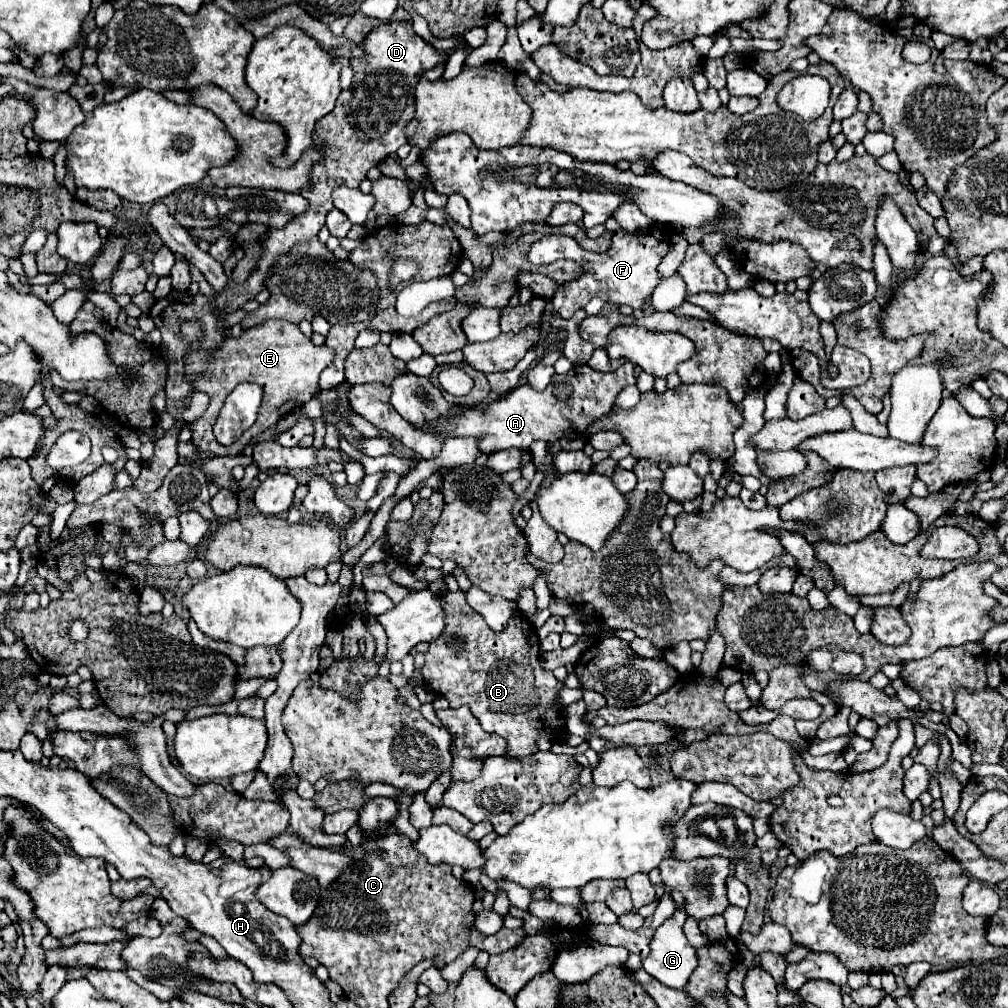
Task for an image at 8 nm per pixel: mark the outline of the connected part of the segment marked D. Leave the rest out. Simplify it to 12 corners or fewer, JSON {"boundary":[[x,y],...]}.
{"boundary":[[409,20],[365,36],[351,88],[317,120],[309,212],[263,244],[315,238],[337,186],[359,186],[407,142],[421,74],[439,52]]}

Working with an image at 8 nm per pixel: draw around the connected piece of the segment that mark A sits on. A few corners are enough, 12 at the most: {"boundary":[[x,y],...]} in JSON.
{"boundary":[[575,364],[543,392],[523,384],[483,410],[457,406],[437,436],[483,454],[583,436],[637,384]]}

